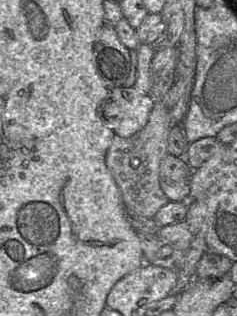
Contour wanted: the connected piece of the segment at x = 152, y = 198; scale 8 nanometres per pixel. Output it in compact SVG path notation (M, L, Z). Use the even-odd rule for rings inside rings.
M158 100L146 126L128 138L115 135L106 153L106 165L121 192L125 208L146 218L153 218L157 211L169 202L160 187L159 170L161 161L168 155L170 130L167 113L161 100Z

